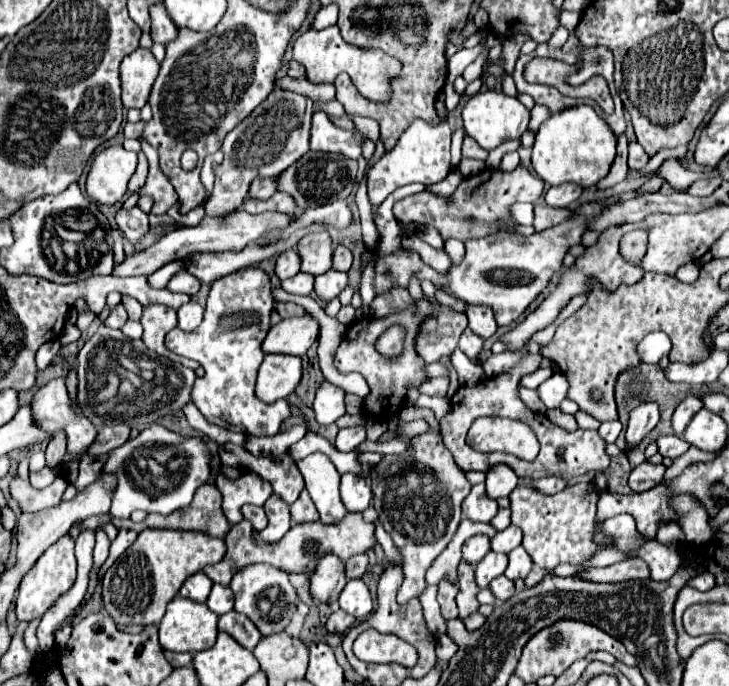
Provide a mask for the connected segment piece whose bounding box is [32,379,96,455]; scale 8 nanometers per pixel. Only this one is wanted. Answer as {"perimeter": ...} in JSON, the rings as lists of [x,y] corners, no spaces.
{"perimeter":[[[54,379],[36,391],[32,397],[32,419],[46,433],[64,429],[68,433],[68,453],[84,455],[96,439],[96,427],[72,409],[64,379]]]}

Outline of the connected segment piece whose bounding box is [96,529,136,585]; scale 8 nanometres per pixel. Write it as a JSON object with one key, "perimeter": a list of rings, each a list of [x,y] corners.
{"perimeter":[[[120,529],[120,531],[118,531],[118,537],[112,541],[112,547],[110,547],[110,557],[108,557],[106,563],[98,569],[98,583],[96,583],[96,585],[100,585],[106,569],[120,557],[120,553],[124,553],[124,551],[134,543],[134,539],[136,539],[136,531],[130,531],[130,529]]]}

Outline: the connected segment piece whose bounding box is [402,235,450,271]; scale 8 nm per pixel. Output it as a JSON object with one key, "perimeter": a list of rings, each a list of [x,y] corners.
{"perimeter":[[[406,235],[402,237],[402,245],[404,247],[414,247],[420,257],[430,265],[430,267],[436,267],[436,271],[448,271],[448,263],[450,263],[450,257],[446,255],[444,249],[434,249],[430,247],[428,243],[424,243],[420,237],[416,235]]]}

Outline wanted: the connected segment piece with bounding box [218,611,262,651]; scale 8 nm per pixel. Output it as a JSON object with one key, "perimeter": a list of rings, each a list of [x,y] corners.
{"perimeter":[[[230,611],[230,613],[222,615],[218,619],[218,629],[232,635],[240,645],[244,645],[250,651],[256,647],[256,643],[262,637],[258,627],[246,615],[242,615],[238,611]]]}

